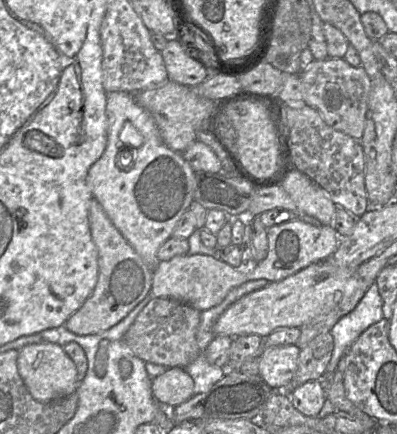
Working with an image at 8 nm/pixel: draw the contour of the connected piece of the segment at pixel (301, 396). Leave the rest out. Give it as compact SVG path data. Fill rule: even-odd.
M321 380L308 381L290 390L289 397L300 413L316 417L326 400L325 385Z

